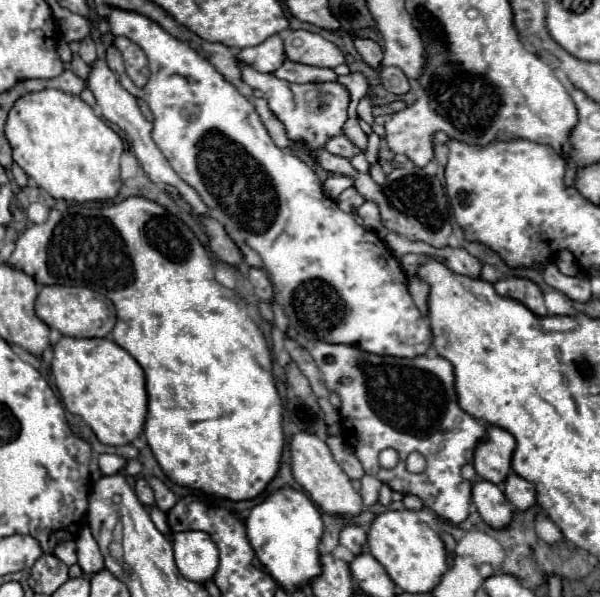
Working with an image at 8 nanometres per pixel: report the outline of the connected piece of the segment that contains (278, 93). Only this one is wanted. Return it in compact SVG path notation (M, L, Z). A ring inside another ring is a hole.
M241 64L241 70L243 70L243 80L251 88L259 88L265 92L271 112L285 124L285 130L291 140L301 140L309 148L323 148L329 136L341 134L343 124L347 120L347 104L349 104L349 94L341 84L337 82L291 84L275 78L273 74L261 74L247 64Z

